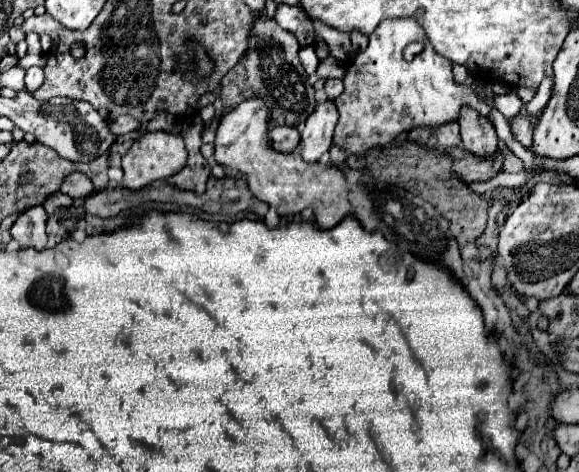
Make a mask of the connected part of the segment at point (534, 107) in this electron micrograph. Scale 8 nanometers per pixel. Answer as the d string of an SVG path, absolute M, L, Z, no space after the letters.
M549 77L543 79L541 85L539 85L539 89L537 89L537 93L535 93L535 97L527 103L529 115L539 115L543 111L543 107L547 105L547 101L551 97L551 89L553 89L553 81Z

